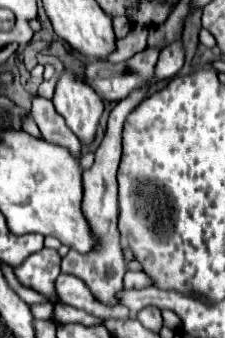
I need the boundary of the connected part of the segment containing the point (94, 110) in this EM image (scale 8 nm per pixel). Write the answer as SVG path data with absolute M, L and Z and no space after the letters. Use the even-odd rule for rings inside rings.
M64 72L58 80L52 102L56 112L66 120L66 126L84 146L90 146L96 138L98 122L104 112L104 100L98 98L88 84L76 80L70 72Z

